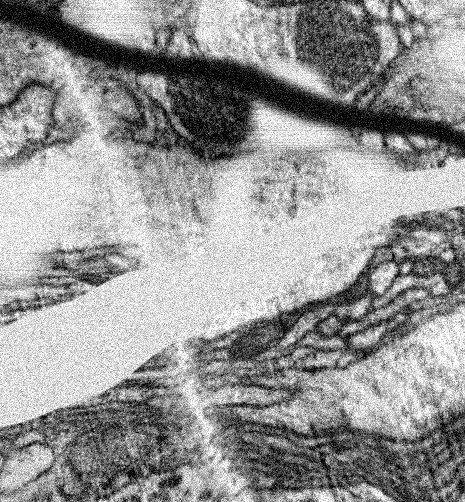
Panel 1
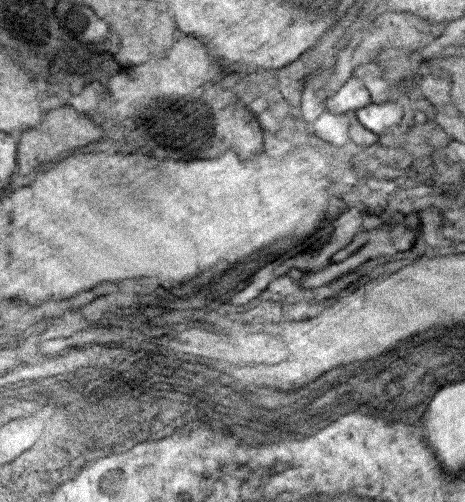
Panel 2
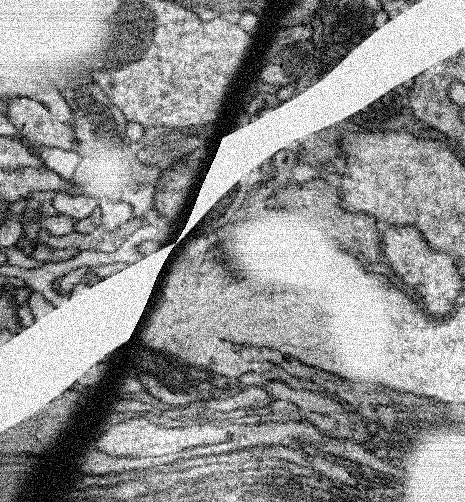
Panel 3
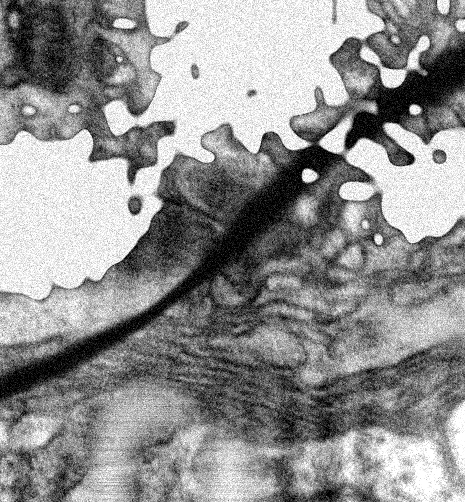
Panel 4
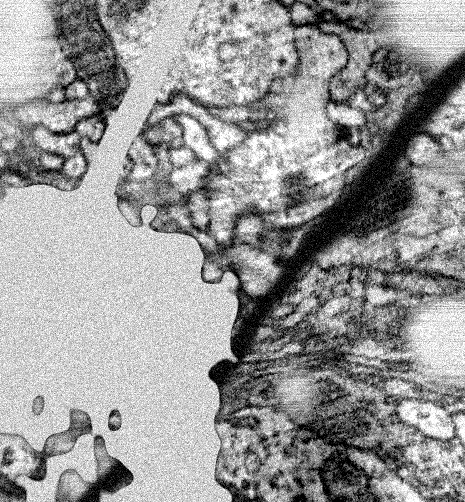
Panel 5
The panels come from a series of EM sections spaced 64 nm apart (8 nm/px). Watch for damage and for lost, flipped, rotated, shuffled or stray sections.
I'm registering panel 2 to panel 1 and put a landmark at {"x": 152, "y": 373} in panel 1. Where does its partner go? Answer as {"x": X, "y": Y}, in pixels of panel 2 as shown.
{"x": 118, "y": 338}

